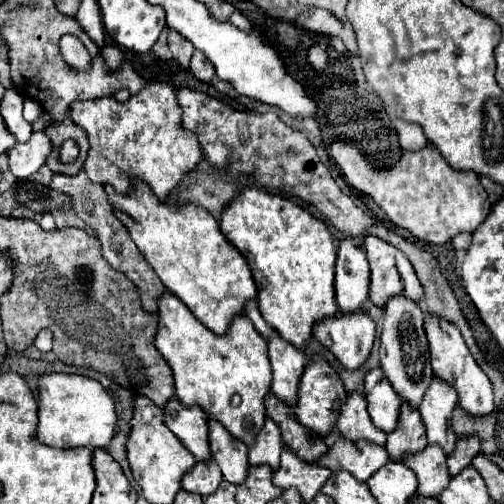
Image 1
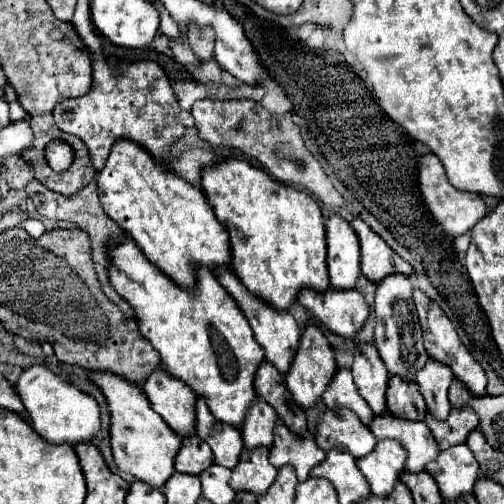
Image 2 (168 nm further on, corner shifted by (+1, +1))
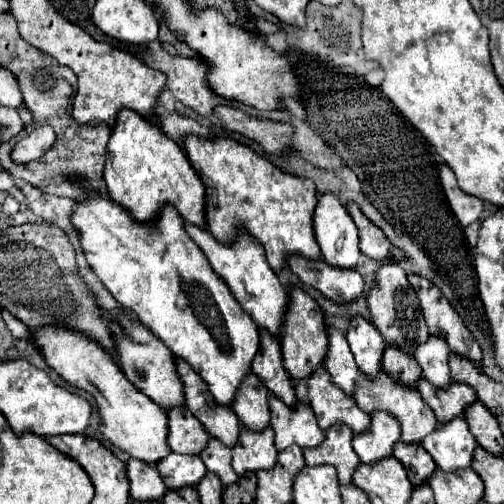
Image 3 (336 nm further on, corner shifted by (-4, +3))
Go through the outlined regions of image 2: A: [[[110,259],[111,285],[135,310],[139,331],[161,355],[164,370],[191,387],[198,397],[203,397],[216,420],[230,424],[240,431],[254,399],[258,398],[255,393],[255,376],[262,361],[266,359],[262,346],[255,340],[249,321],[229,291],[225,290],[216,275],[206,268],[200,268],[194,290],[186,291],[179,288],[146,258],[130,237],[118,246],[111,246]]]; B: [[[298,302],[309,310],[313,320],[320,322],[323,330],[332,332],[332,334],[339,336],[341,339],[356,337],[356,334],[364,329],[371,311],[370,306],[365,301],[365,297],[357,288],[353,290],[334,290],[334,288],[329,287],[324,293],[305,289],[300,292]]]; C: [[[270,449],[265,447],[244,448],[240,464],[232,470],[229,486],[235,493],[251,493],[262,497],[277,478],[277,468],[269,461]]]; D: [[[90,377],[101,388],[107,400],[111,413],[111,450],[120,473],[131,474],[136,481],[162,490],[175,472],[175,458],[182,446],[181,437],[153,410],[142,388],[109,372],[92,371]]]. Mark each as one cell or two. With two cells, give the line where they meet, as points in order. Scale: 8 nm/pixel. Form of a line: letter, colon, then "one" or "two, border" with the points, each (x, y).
A: one
B: one
C: one
D: one

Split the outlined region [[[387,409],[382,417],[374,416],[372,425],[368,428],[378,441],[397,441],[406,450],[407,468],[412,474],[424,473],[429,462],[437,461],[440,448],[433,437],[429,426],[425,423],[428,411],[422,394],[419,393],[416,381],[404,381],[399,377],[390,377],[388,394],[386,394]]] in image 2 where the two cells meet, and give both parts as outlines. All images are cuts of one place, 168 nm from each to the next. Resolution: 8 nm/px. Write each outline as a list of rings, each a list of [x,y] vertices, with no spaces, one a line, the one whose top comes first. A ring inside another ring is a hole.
[[[390,377],[386,400],[388,412],[392,417],[400,421],[425,422],[428,411],[416,381]]]
[[[388,411],[382,414],[382,417],[374,416],[372,425],[368,427],[373,432],[374,437],[378,441],[397,441],[406,450],[407,468],[412,474],[424,473],[429,465],[429,462],[437,461],[440,448],[437,441],[433,437],[429,426],[425,422],[409,422],[400,421],[400,419],[392,417]]]

